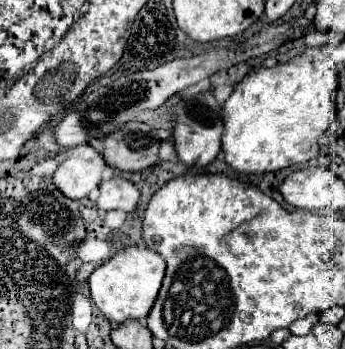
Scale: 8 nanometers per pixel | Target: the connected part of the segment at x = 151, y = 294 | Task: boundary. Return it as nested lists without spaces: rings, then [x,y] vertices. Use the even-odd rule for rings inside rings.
[[[127,246],[121,248],[111,260],[93,270],[93,274],[89,276],[91,298],[113,326],[129,318],[145,322],[161,288],[163,276],[165,276],[165,260],[161,258],[159,252],[153,252],[151,248]]]

